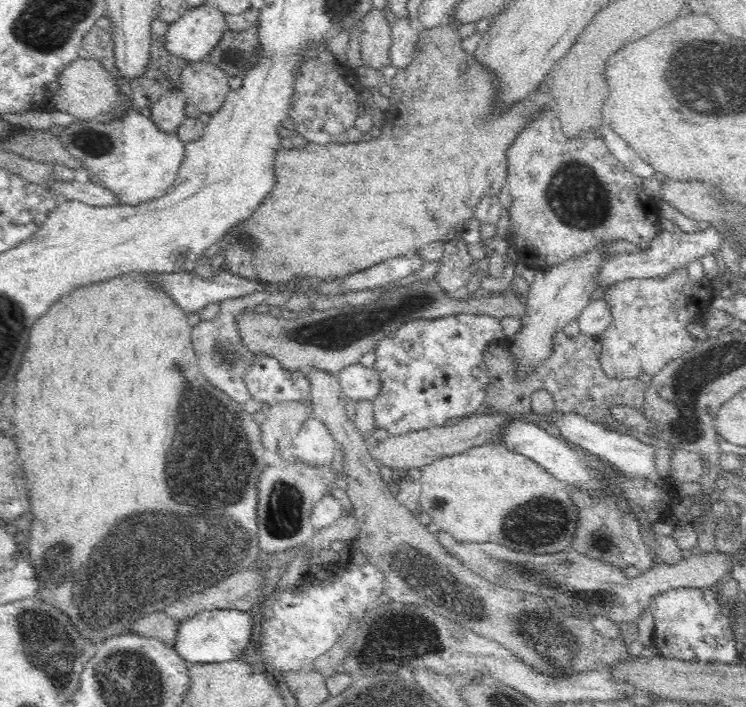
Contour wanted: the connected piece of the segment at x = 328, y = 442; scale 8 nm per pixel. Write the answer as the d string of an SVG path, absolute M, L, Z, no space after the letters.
M315 416L308 417L291 442L293 455L308 466L332 465L337 442L332 431Z

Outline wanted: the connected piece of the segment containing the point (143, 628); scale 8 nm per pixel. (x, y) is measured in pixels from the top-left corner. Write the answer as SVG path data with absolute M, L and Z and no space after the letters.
M150 612L140 616L134 626L132 632L134 634L142 634L144 637L154 637L161 640L164 644L173 646L177 637L179 621L170 618L168 615L160 614L160 612Z

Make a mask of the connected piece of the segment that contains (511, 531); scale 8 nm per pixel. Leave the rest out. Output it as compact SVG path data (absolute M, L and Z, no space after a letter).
M486 442L480 446L470 448L470 450L464 451L462 454L454 454L441 458L441 460L432 462L427 466L421 468L421 495L419 496L419 506L421 506L421 512L426 512L430 516L432 522L438 526L440 533L450 533L457 541L471 542L471 543L483 543L483 542L498 542L498 544L504 544L512 550L518 550L518 552L530 553L530 554L552 554L560 552L560 550L566 550L570 548L572 544L572 538L574 538L574 532L578 528L578 510L576 505L572 502L572 496L570 496L569 487L562 484L553 474L548 473L543 467L540 467L538 463L533 462L531 458L518 454L508 448L506 445L498 442Z

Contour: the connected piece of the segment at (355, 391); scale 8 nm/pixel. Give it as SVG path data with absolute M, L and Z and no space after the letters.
M360 363L346 366L336 374L336 380L342 393L356 402L360 400L374 402L382 388L380 375L374 368L365 368Z

